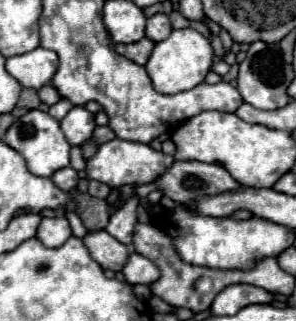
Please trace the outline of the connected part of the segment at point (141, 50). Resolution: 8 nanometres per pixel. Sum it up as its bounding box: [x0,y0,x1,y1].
[115,39,155,65]

